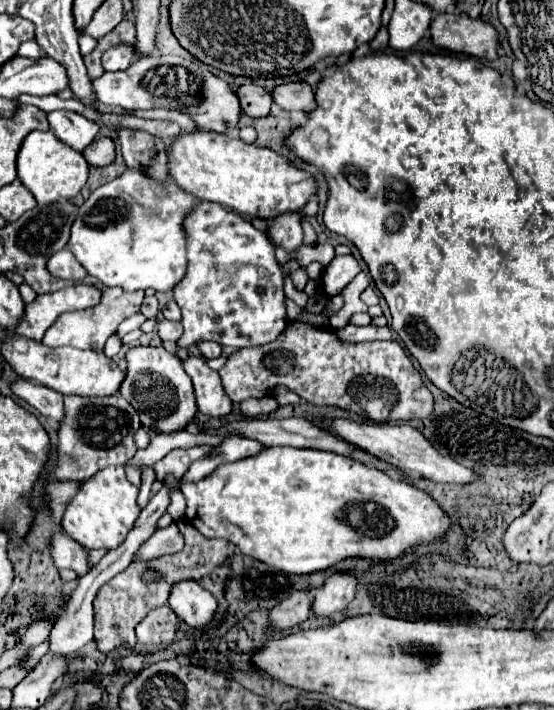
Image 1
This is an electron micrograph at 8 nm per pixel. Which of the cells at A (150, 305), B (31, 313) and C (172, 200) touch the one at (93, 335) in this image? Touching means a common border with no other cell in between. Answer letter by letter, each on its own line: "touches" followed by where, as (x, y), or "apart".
A: touches (141, 304)
B: touches (75, 310)
C: touches (118, 286)

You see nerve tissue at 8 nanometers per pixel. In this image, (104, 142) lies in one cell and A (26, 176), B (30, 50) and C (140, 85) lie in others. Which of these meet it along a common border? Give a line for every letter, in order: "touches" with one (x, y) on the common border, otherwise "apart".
A: touches (85, 159)
B: apart
C: apart

